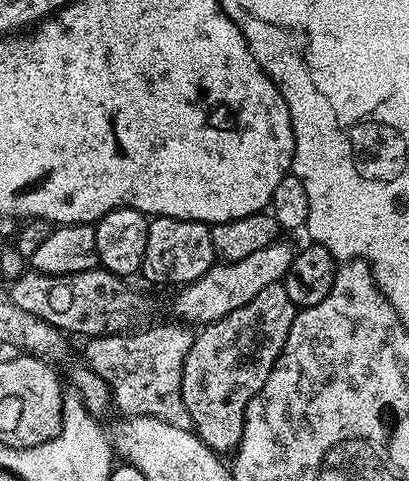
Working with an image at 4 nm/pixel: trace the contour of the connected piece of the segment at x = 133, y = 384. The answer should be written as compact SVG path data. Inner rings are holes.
M180 322L172 324L153 323L151 326L133 331L131 334L109 334L87 341L84 356L87 367L99 374L108 383L114 408L128 416L153 416L170 422L179 428L192 428L192 419L184 404L174 404L176 398L158 398L170 390L182 390L182 374L186 354L194 339L191 327ZM170 402L170 404L166 404Z

